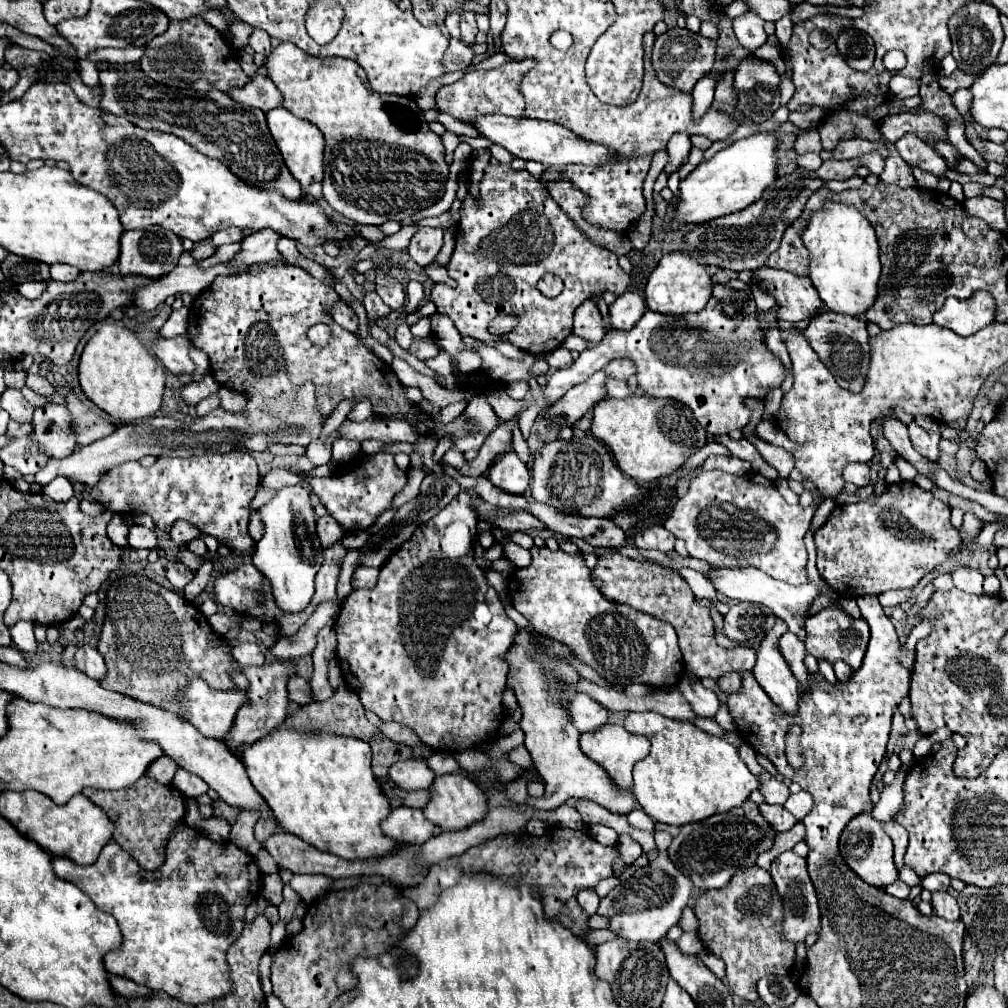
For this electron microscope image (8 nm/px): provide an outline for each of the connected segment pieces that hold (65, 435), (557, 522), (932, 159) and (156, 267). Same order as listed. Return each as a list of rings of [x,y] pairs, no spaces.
[[[46,404],[34,412],[34,436],[52,458],[64,458],[76,448],[72,414],[62,404]]]
[[[530,502],[528,512],[540,518],[552,532],[568,538],[586,540],[596,548],[620,548],[626,544],[624,532],[608,518],[584,518],[574,514],[562,514],[556,508],[538,502]]]
[[[904,134],[904,138],[900,138],[896,142],[896,150],[898,154],[912,166],[918,166],[926,172],[932,172],[934,176],[938,176],[938,190],[940,192],[948,192],[950,188],[950,180],[946,178],[946,162],[942,156],[936,154],[936,150],[932,146],[928,146],[926,142],[920,142],[920,138],[916,138],[916,134]]]
[[[130,230],[120,238],[120,274],[164,276],[182,254],[182,240],[168,230]]]

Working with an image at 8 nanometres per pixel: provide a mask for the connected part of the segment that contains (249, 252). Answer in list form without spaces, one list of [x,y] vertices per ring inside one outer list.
[[[260,230],[242,240],[242,250],[236,254],[236,258],[242,258],[242,262],[264,262],[272,260],[272,256],[278,256],[276,244],[280,240],[280,234],[276,230]]]

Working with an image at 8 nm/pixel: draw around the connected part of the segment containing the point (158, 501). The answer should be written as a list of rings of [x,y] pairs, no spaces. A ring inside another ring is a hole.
[[[232,450],[226,454],[210,454],[210,460],[206,456],[158,458],[150,468],[142,466],[140,462],[126,462],[108,470],[100,478],[100,482],[90,488],[88,496],[90,500],[102,504],[106,510],[116,514],[148,514],[154,520],[154,524],[164,532],[170,532],[176,520],[186,520],[194,524],[200,532],[222,540],[222,544],[226,544],[230,550],[250,552],[254,550],[254,540],[248,534],[248,518],[250,518],[248,506],[258,490],[258,484],[260,484],[260,476],[258,476],[256,460],[248,452]]]

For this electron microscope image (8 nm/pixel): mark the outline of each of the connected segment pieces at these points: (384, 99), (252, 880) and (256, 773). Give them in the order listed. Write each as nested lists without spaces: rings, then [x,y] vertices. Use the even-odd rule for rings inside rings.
[[[280,42],[276,48],[272,48],[272,52],[266,56],[266,62],[264,62],[266,70],[268,70],[268,78],[276,84],[276,88],[282,92],[282,106],[288,108],[292,114],[316,124],[320,128],[320,132],[324,134],[324,140],[326,140],[326,146],[324,146],[324,180],[322,180],[322,186],[324,186],[324,200],[336,210],[340,212],[342,216],[358,222],[358,224],[384,224],[388,220],[404,220],[406,216],[412,216],[432,204],[436,204],[442,194],[444,194],[444,188],[446,188],[446,182],[448,182],[448,164],[444,160],[444,146],[442,146],[442,140],[438,134],[434,134],[430,128],[428,128],[428,122],[424,120],[424,114],[422,110],[418,108],[418,104],[412,100],[412,98],[406,98],[406,96],[396,96],[396,94],[378,94],[374,90],[370,90],[368,86],[368,78],[364,74],[364,68],[360,68],[356,62],[352,60],[346,60],[346,58],[320,58],[320,56],[310,56],[306,54],[304,50],[300,50],[298,46],[294,46],[292,42]]]
[[[184,826],[170,836],[166,860],[154,872],[140,868],[138,862],[116,842],[108,842],[98,860],[90,866],[80,866],[68,858],[56,856],[52,858],[52,868],[58,878],[76,884],[98,908],[116,918],[122,932],[122,944],[104,954],[104,966],[110,974],[128,978],[152,990],[164,990],[172,998],[192,1006],[216,1000],[230,990],[226,950],[244,928],[246,906],[260,894],[260,870],[246,850],[240,850],[232,842],[218,844],[202,832]]]
[[[276,726],[268,736],[260,738],[242,752],[242,764],[254,788],[272,808],[278,824],[312,844],[322,852],[336,854],[346,860],[384,856],[396,850],[396,842],[382,834],[380,822],[390,814],[390,804],[370,768],[370,746],[358,738],[344,738],[338,734],[304,734],[286,726]]]

